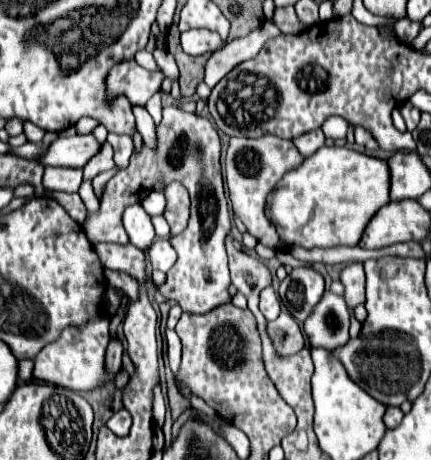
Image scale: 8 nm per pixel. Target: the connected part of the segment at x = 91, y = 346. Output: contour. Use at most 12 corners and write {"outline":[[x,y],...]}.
{"outline":[[107,317],[49,343],[33,377],[73,391],[113,381],[105,373]]}

